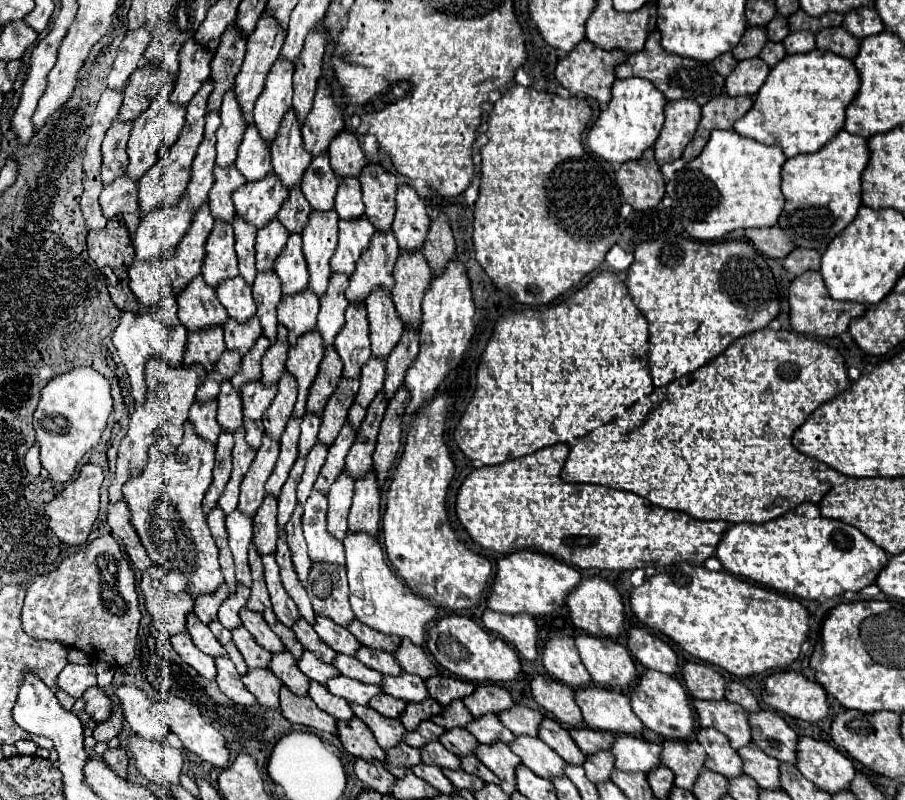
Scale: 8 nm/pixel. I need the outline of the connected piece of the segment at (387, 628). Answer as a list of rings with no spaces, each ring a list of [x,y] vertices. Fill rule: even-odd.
[[[357,532],[347,534],[343,544],[347,556],[345,568],[349,578],[349,598],[355,618],[373,630],[379,630],[383,634],[395,634],[399,638],[409,638],[413,644],[423,646],[425,632],[437,618],[437,608],[429,600],[415,596],[405,586],[405,582],[399,576],[395,576],[377,540],[373,540],[363,532]]]

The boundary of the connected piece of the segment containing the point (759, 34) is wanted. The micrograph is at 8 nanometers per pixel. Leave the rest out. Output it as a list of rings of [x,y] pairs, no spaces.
[[[747,28],[741,42],[737,44],[737,48],[733,50],[733,56],[737,60],[747,60],[747,58],[755,58],[761,48],[765,46],[767,42],[767,34],[765,34],[765,28]]]

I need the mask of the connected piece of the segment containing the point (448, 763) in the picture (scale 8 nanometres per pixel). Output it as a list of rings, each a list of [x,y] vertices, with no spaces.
[[[431,742],[431,744],[423,746],[421,756],[423,756],[423,762],[431,764],[431,766],[439,764],[439,768],[449,768],[449,770],[459,770],[461,768],[459,756],[451,754],[445,746],[441,746],[441,742]]]

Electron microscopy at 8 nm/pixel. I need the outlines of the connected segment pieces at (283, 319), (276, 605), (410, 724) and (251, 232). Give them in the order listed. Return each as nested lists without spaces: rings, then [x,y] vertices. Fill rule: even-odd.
[[[307,288],[297,296],[281,298],[277,306],[277,320],[289,330],[289,346],[293,346],[303,334],[315,328],[319,314],[319,298]]]
[[[269,554],[263,558],[263,566],[265,566],[265,582],[267,582],[267,590],[273,602],[273,612],[279,618],[281,624],[285,624],[287,628],[293,628],[295,622],[301,618],[295,602],[287,596],[287,592],[283,590],[283,584],[279,580],[279,566],[275,562],[275,556]]]
[[[425,700],[421,704],[407,704],[405,712],[401,714],[401,722],[403,726],[413,732],[417,730],[417,726],[423,722],[423,720],[431,720],[433,718],[433,702],[431,700]]]
[[[235,216],[233,230],[235,230],[235,252],[239,258],[239,274],[251,286],[253,278],[257,274],[257,268],[255,268],[255,234],[257,234],[257,228],[253,224],[243,222],[239,216]]]

